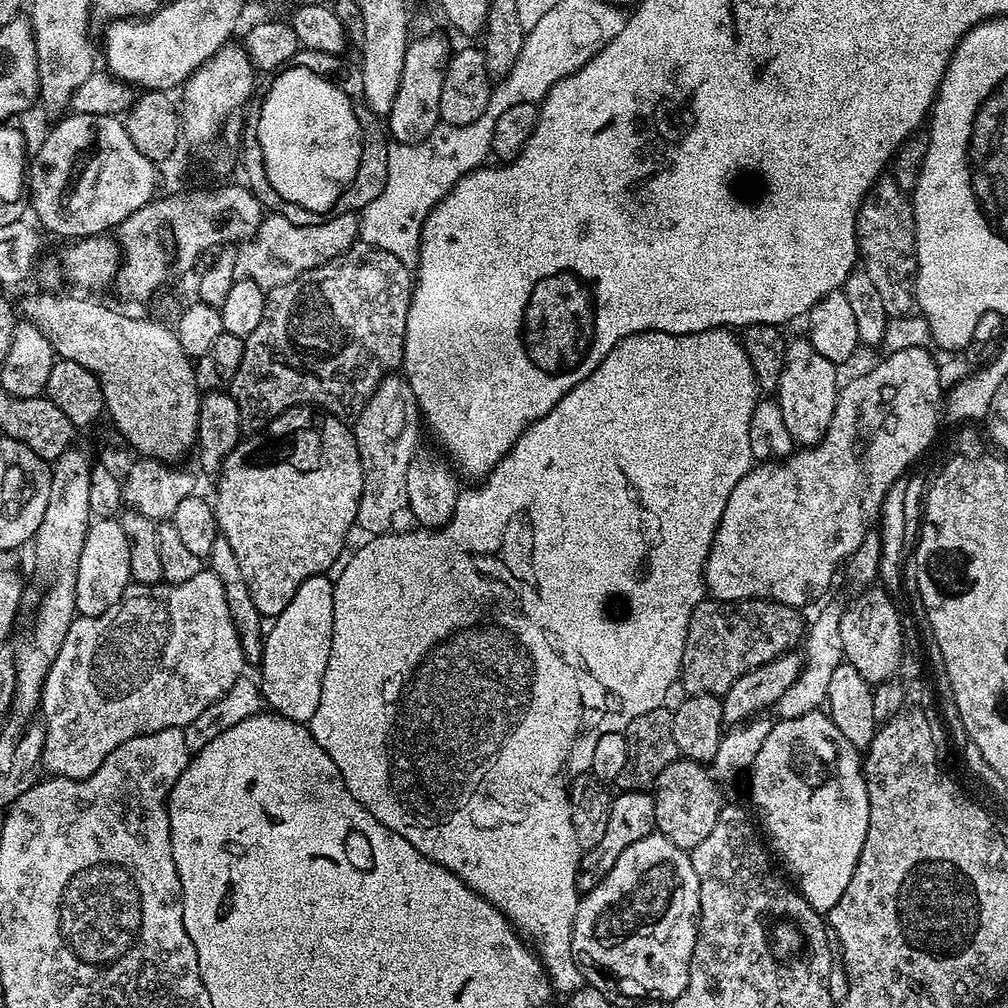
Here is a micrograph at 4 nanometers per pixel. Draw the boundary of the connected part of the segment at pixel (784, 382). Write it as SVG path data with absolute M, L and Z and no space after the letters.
M806 338L789 339L787 346L780 385L776 387L774 396L782 410L786 430L790 430L793 441L800 446L811 446L824 439L830 426L830 418L834 418L838 395L838 368L822 358L822 354L818 354L818 350L814 350L814 346Z

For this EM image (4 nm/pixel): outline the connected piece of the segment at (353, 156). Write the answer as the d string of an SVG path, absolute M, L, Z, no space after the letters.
M288 66L275 73L272 85L263 93L264 105L262 106L262 116L258 123L258 142L262 146L262 158L265 159L266 175L270 180L270 185L286 200L287 203L294 203L296 206L304 207L309 212L324 214L335 205L336 200L344 191L351 186L352 179L358 173L359 159L363 154L363 134L360 131L358 118L356 117L356 107L354 100L346 95L339 86L329 79L328 76L320 76L318 73L297 66Z

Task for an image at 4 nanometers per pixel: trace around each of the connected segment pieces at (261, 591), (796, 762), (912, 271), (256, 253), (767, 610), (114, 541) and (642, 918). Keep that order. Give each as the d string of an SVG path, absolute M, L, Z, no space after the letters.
M312 406L284 412L262 432L241 439L220 467L214 495L216 521L246 580L247 589L261 617L274 618L290 606L290 598L311 576L323 576L345 551L348 531L357 523L362 498L362 462L356 438L343 419Z
M817 710L789 720L777 719L772 725L758 758L754 758L752 771L752 804L771 847L788 863L791 879L804 901L814 911L826 914L838 906L838 898L846 894L850 878L854 878L854 866L862 854L862 842L866 842L866 826L870 822L870 802L866 798L862 756L850 742L846 742L842 730L834 726L827 711Z
M891 175L881 176L871 192L864 197L856 219L856 246L859 263L874 281L889 317L911 317L918 308L916 223L909 193L903 192Z
M357 213L332 214L324 219L314 226L298 226L282 216L265 215L255 236L245 240L238 247L234 267L236 279L256 280L258 286L265 290L277 288L286 282L294 282L294 278L306 274L306 270L314 270L330 262L357 243L360 234Z
M705 598L699 604L694 606L694 610L690 614L690 622L688 623L688 633L686 634L686 642L682 650L682 666L680 667L680 681L686 686L686 690L690 696L701 696L702 694L710 694L711 696L723 697L726 690L730 690L730 686L734 686L734 682L738 682L738 678L742 678L742 674L746 674L750 670L754 670L758 666L762 666L766 662L770 662L783 656L785 652L795 649L797 645L803 641L806 635L806 620L803 620L801 609L791 608L789 604L779 604L777 600L714 600Z
M95 519L87 530L75 576L75 604L79 615L96 617L118 602L131 583L130 550L119 519Z
M653 834L642 838L642 842L626 846L626 850L618 854L618 862L614 862L610 874L606 874L598 886L583 893L574 918L572 953L585 977L601 990L607 989L608 976L613 976L624 996L671 1002L686 990L699 918L700 887L691 855L674 846L670 838Z

